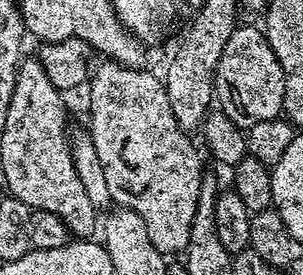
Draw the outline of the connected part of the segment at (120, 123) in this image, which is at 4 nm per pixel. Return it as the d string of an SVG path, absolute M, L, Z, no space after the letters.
M104 59L101 60L101 65L91 70L90 84L87 86L88 92L88 105L92 108L92 133L90 133L90 140L94 143L94 151L98 151L98 159L102 171L106 175L106 183L108 190L112 196L112 201L116 202L119 206L133 209L133 211L144 220L146 227L150 231L150 239L154 243L154 247L158 247L158 251L165 255L171 255L179 251L187 250L188 241L191 239L191 227L194 223L196 215L196 208L198 208L198 201L200 195L200 185L203 183L206 176L206 170L200 166L200 153L192 146L192 141L187 137L185 126L178 123L175 118L174 110L170 105L170 95L167 93L165 82L155 77L152 73L147 73L147 68L141 67L132 69L128 65L120 65L119 62Z

